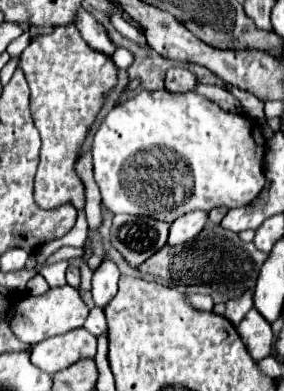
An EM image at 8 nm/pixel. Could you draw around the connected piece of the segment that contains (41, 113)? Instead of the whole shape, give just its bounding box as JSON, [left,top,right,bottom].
[20,25,116,209]

